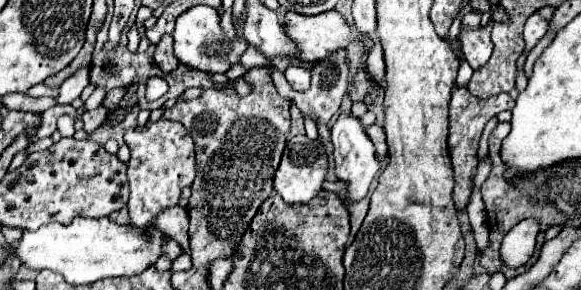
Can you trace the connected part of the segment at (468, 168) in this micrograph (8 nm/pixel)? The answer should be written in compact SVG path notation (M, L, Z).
M456 87L450 101L450 135L448 135L448 147L450 147L450 159L456 175L456 187L454 187L454 205L458 205L458 211L464 211L470 201L470 193L474 189L474 175L478 165L478 141L484 131L484 125L496 117L498 113L512 110L514 103L508 93L501 93L490 99L478 99L468 93L464 87Z

